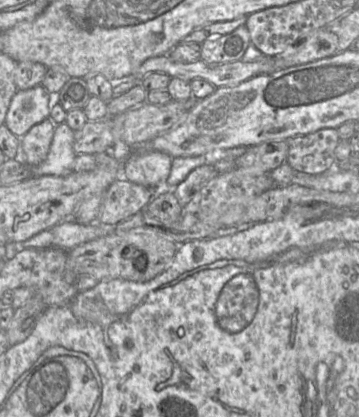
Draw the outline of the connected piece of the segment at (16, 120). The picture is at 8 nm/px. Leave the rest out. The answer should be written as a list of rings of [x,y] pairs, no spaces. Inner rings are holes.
[[[40,84],[17,90],[6,114],[4,125],[17,137],[23,137],[34,125],[49,118],[54,96]]]

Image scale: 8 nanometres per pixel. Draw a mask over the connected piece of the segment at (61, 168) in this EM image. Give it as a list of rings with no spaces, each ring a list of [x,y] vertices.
[[[65,122],[56,125],[54,137],[46,159],[39,165],[29,166],[33,177],[45,175],[66,176],[74,172],[74,134]]]

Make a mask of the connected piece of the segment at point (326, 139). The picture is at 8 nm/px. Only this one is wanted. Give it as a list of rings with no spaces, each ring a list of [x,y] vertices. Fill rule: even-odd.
[[[325,128],[290,138],[286,163],[295,173],[322,174],[337,165],[335,149],[339,143],[337,129]]]

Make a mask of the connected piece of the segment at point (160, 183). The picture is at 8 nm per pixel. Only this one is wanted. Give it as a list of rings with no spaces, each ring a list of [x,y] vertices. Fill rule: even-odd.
[[[147,148],[131,150],[123,161],[123,177],[153,189],[165,187],[172,158],[167,153]]]

